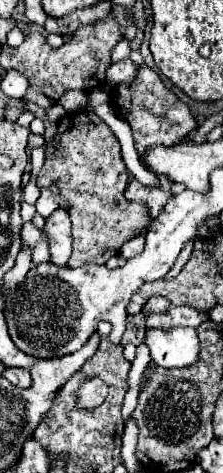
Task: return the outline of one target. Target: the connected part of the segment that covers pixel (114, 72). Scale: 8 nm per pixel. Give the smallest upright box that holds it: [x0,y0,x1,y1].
[107,59,137,85]

